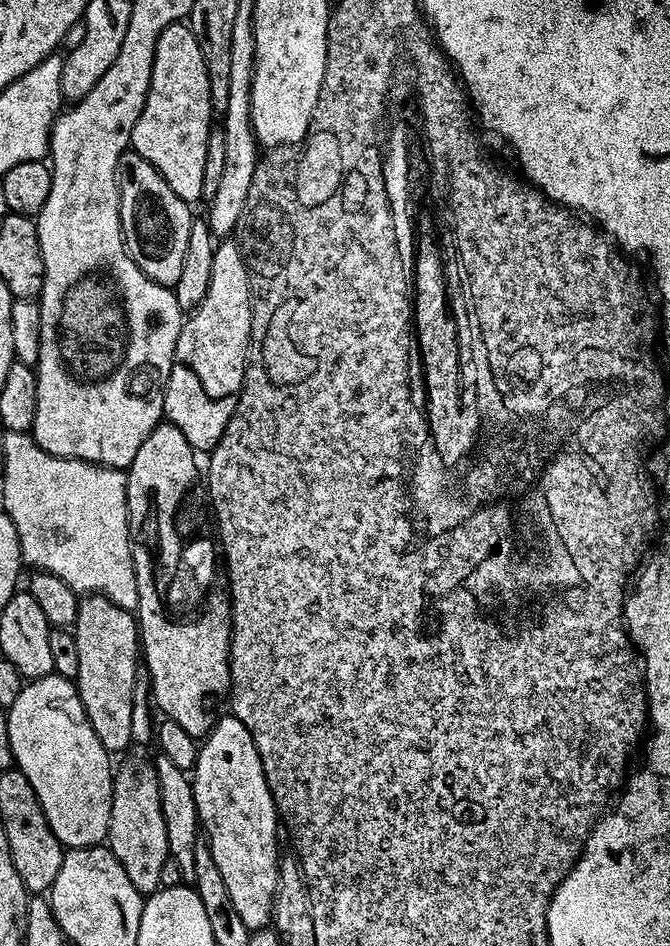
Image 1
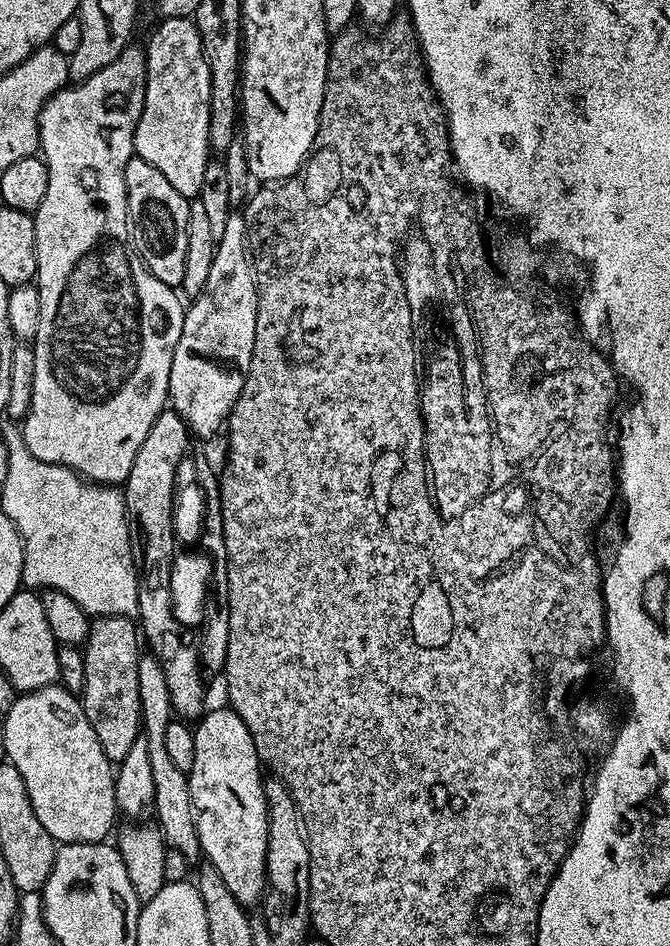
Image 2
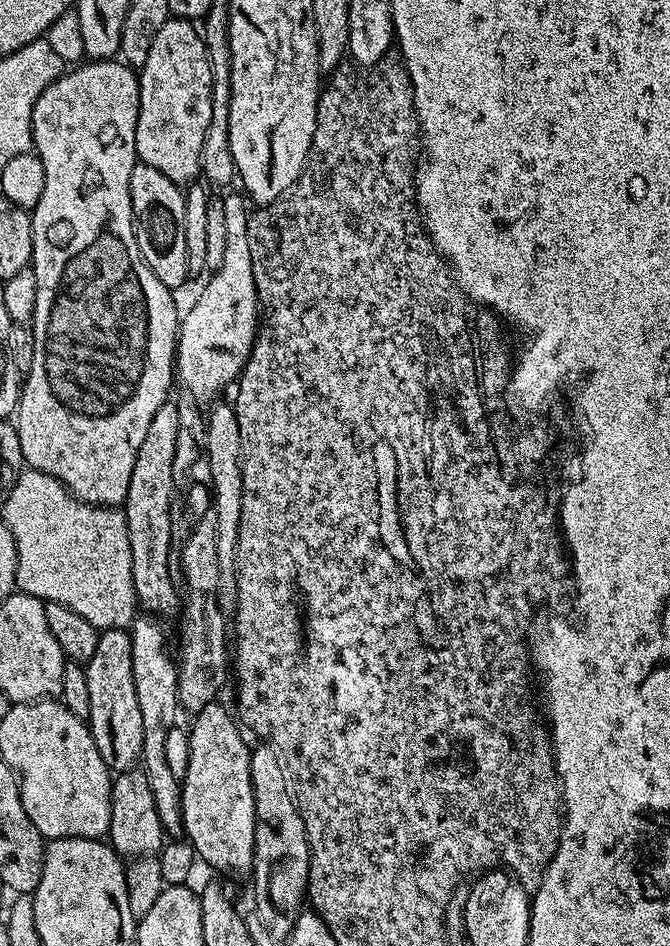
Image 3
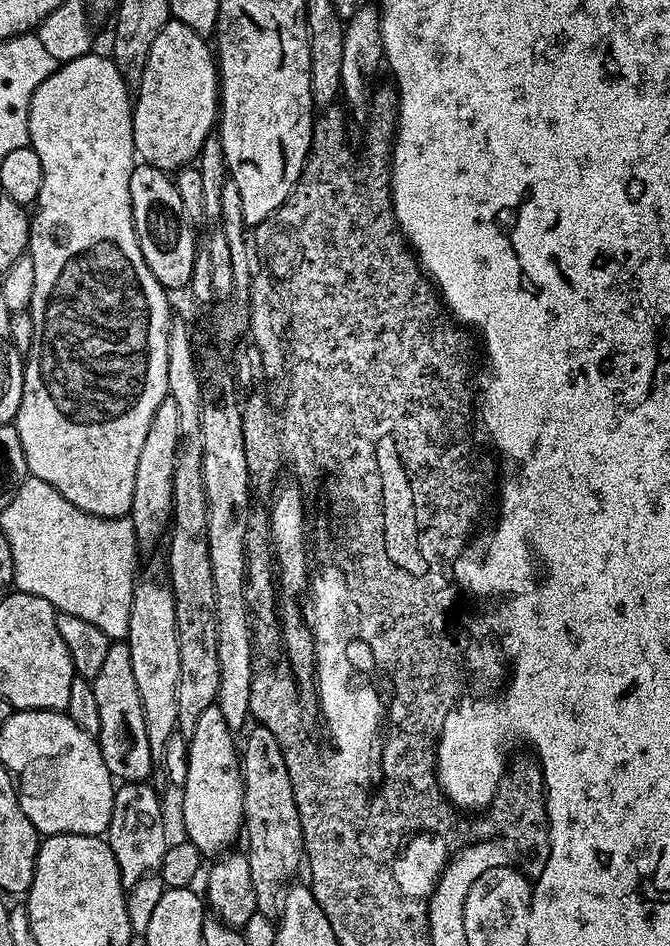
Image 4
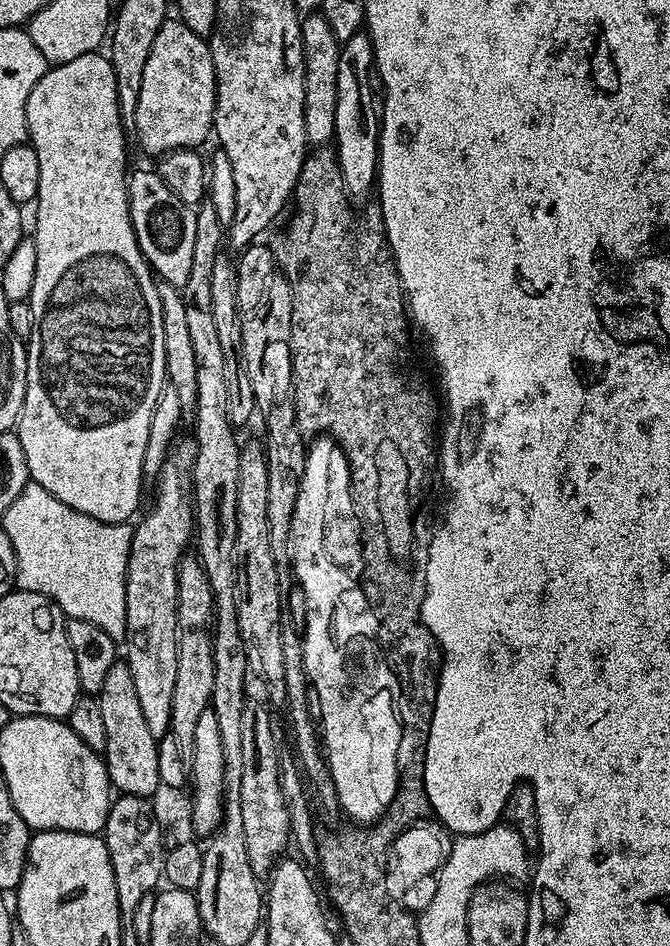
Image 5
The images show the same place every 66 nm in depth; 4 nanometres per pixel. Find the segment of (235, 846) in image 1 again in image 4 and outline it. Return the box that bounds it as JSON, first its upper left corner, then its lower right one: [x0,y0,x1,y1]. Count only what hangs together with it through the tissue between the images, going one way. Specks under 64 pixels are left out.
[180,706,244,858]

